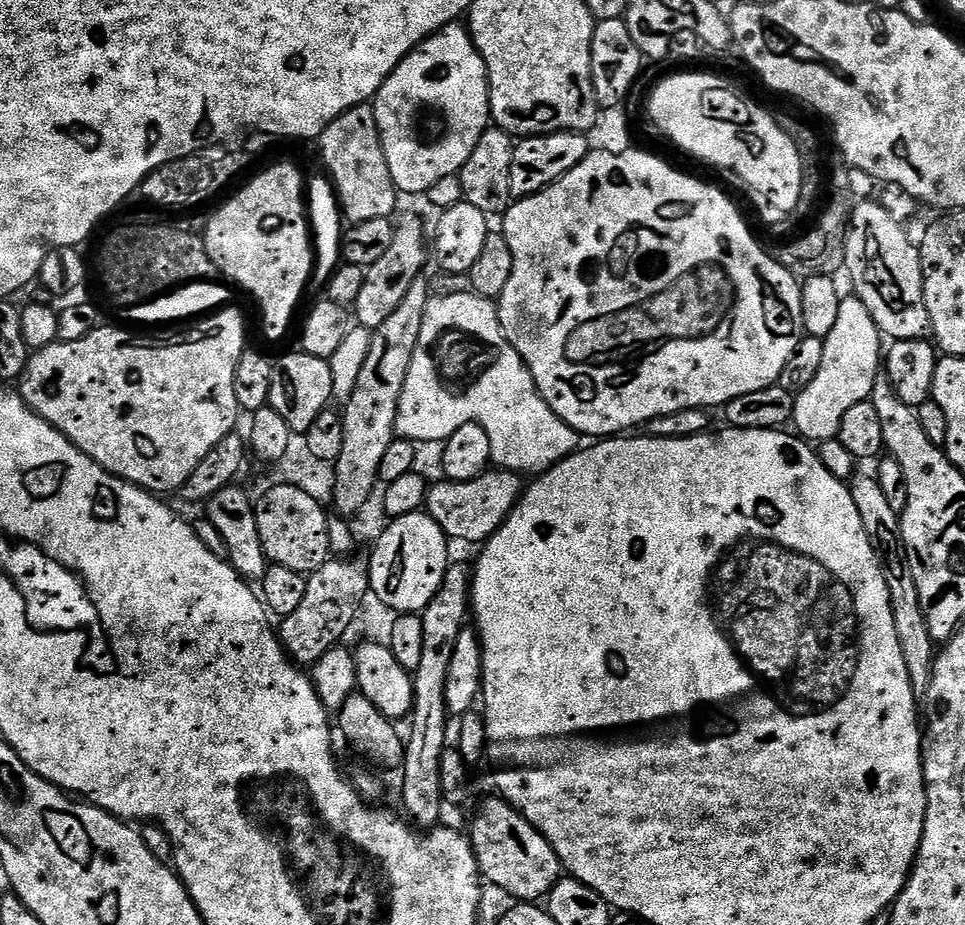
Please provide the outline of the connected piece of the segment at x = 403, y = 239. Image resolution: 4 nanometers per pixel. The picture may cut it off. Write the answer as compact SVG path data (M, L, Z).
M408 216L404 221L396 224L394 242L390 242L390 250L378 258L378 262L371 264L364 273L362 290L358 290L358 298L354 305L354 320L357 325L374 330L398 310L398 302L406 298L406 290L414 286L416 280L421 279L424 263L429 263L430 252L424 249L424 240L420 235L424 232L424 224L416 216Z

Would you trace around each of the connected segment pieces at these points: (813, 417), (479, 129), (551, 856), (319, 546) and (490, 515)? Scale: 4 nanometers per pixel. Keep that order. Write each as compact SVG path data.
M848 294L841 299L838 306L838 319L834 325L834 330L824 340L824 349L822 350L822 366L818 374L806 386L806 390L795 393L796 405L791 423L796 424L795 431L803 439L809 442L819 442L821 440L835 440L840 434L840 423L842 417L852 409L858 406L858 402L869 399L874 390L874 382L877 376L882 372L882 333L880 327L874 322L870 310L854 294Z
M463 23L447 24L433 36L428 36L386 78L386 82L374 97L376 121L382 138L382 150L386 154L386 166L390 166L390 178L401 193L427 194L434 182L447 176L455 176L460 167L474 154L478 138L490 127L492 103L488 93L488 71L482 54L472 40L472 33Z
M492 794L476 808L470 831L480 875L516 902L540 902L562 878L562 865L550 842L518 809Z
M274 485L265 487L260 500L255 501L256 521L258 522L258 538L262 538L262 550L266 554L269 565L286 566L286 570L311 574L318 570L333 555L330 548L330 535L327 530L329 513L325 505L310 498L305 491L292 485Z
M489 470L466 482L445 478L429 487L426 511L436 519L438 526L442 526L449 541L461 540L464 544L480 546L500 529L505 518L520 503L520 480L521 477L517 473L503 470Z

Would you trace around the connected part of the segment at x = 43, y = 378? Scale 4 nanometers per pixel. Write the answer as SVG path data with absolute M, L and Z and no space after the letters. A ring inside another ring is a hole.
M224 306L205 315L196 329L184 328L181 332L162 330L159 335L159 344L155 347L135 345L133 338L124 336L116 326L110 326L110 328L101 326L90 334L86 334L86 338L78 338L78 342L57 342L45 348L35 349L28 357L23 376L19 377L18 391L33 412L37 412L42 419L50 422L50 426L57 428L69 442L78 446L78 450L82 450L82 454L98 462L98 466L105 468L111 476L137 484L139 488L145 488L153 494L165 494L164 492L172 492L175 488L176 491L183 489L190 474L194 474L194 470L202 462L202 458L206 458L206 454L210 454L210 450L214 450L214 446L218 446L222 438L226 438L233 432L237 427L236 419L241 419L242 416L238 398L234 398L234 370L238 370L238 358L242 358L246 350L244 316L238 309L232 307L236 306Z

